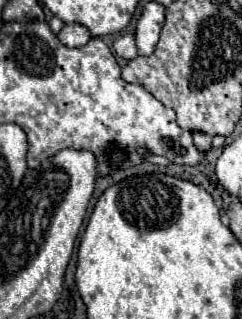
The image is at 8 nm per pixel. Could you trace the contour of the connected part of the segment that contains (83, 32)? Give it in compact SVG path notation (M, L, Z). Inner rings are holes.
M65 24L57 36L65 46L71 48L79 48L91 40L91 32L81 24Z

